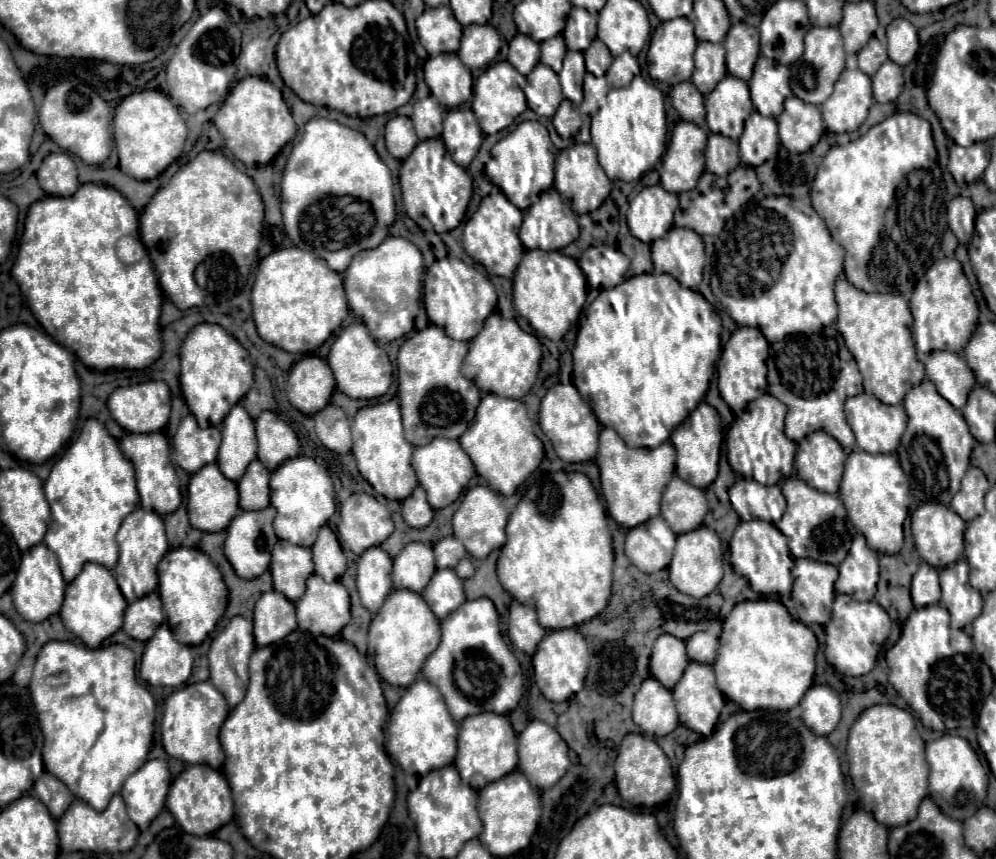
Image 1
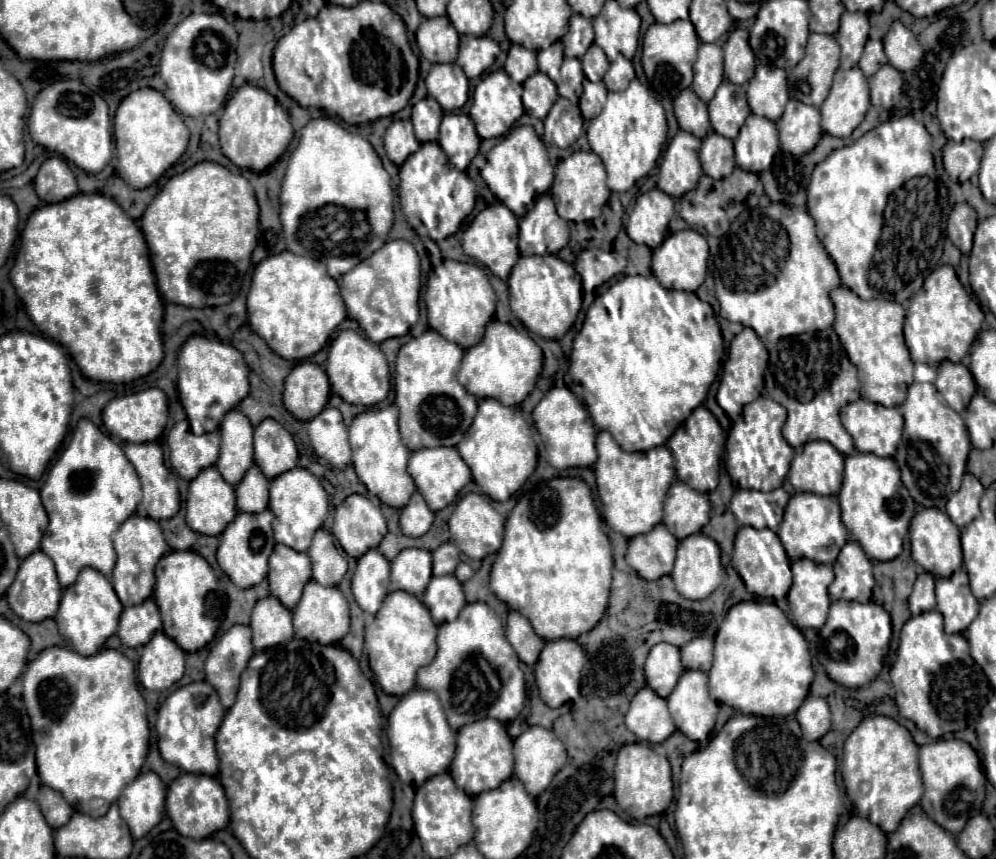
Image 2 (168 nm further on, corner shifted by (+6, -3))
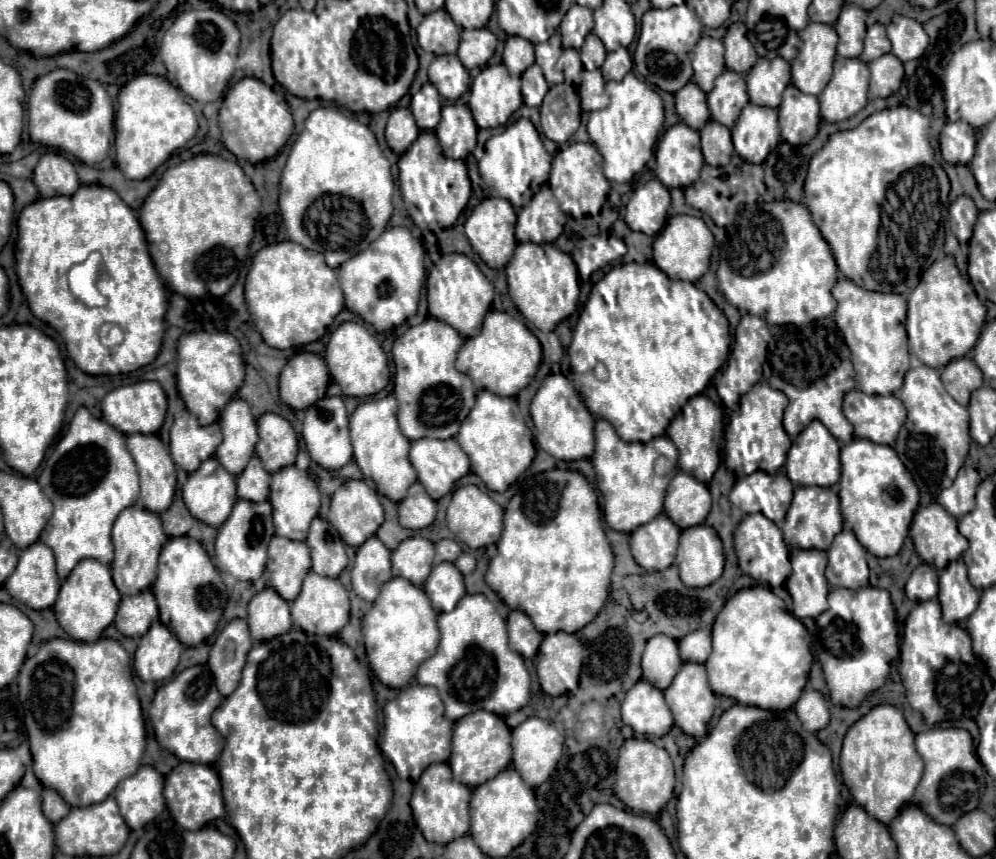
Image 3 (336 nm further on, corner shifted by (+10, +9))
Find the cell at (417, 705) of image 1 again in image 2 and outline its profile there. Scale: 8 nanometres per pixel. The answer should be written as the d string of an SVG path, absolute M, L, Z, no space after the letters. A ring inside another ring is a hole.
M414 688L410 694L400 698L388 716L386 734L390 740L392 766L402 782L414 782L416 786L422 786L434 774L446 772L454 758L456 732L448 726L438 696L430 694L428 690Z

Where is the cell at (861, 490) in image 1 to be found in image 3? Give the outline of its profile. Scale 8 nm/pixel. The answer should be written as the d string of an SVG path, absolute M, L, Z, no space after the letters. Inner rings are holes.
M854 438L840 450L842 478L840 478L840 508L846 528L852 530L862 546L874 556L894 556L902 548L908 526L918 508L918 488L910 478L906 466L890 446L874 444L870 440Z

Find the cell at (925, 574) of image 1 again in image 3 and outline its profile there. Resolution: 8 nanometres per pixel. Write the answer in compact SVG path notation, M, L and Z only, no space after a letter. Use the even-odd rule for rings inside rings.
M920 564L906 582L906 596L910 602L930 600L938 594L938 572L930 564Z

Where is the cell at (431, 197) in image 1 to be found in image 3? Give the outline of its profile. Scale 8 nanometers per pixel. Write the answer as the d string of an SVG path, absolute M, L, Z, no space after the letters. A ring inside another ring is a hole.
M426 130L420 132L420 136L410 146L410 150L406 150L400 156L398 168L400 168L398 174L400 192L413 223L419 228L432 232L450 228L464 210L464 206L468 204L472 192L465 162L446 158L442 154L442 148L438 146L436 134Z

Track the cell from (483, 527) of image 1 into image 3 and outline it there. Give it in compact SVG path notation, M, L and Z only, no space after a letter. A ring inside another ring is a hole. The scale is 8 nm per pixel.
M468 484L454 492L448 512L446 512L446 522L448 522L448 528L456 534L456 538L460 542L468 544L470 548L482 548L482 546L498 542L498 538L502 534L502 516L504 516L504 510L500 504L496 504L478 486Z

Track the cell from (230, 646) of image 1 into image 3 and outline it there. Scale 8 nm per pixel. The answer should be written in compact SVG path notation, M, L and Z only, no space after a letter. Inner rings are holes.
M242 618L228 622L216 636L216 642L210 648L208 668L212 670L218 692L222 696L228 696L236 690L250 648L252 648L252 638L246 620Z

